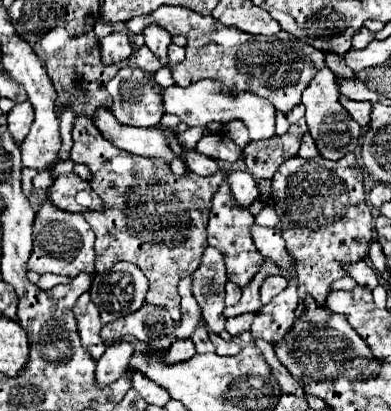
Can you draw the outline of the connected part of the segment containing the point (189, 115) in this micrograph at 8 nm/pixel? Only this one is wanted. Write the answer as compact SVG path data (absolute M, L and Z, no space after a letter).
M202 79L194 85L188 87L166 87L162 93L162 101L164 101L164 113L172 113L178 115L182 123L186 125L208 125L212 121L224 123L230 119L240 119L244 121L244 125L250 131L250 139L252 141L260 141L260 139L270 139L274 135L274 105L262 97L256 97L254 93L240 93L238 97L226 93L222 89L222 85L218 85L216 81L210 79Z

